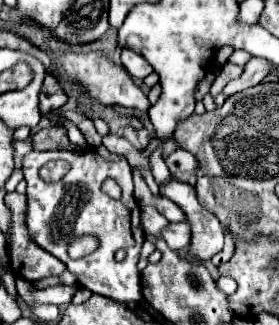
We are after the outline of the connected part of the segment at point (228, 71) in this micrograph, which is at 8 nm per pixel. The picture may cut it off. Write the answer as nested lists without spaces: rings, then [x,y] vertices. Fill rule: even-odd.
[[[224,64],[222,66],[222,72],[218,74],[218,78],[214,80],[214,84],[212,84],[212,90],[210,90],[210,94],[212,96],[218,96],[222,90],[224,90],[224,86],[228,84],[228,80],[234,80],[234,78],[238,78],[240,74],[244,72],[244,68],[242,66],[234,66],[234,64]]]

